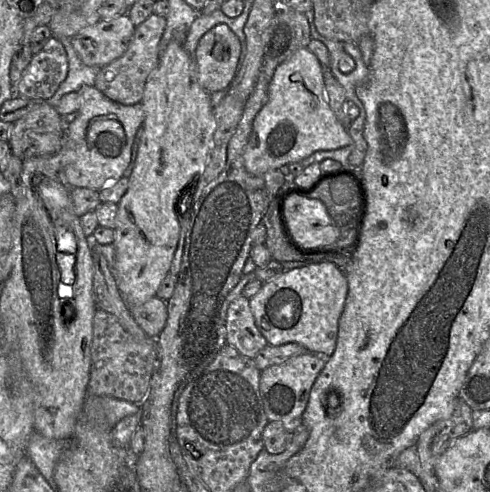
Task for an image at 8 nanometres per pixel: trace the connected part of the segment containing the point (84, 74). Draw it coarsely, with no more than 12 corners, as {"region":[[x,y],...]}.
{"region":[[57,38],[68,59],[68,74],[46,102],[56,108],[62,96],[94,86],[102,67],[85,65],[71,38]]}

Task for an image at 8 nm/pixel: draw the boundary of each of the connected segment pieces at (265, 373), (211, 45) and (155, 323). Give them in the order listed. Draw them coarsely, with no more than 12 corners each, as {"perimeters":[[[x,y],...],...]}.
{"perimeters":[[[308,352],[261,371],[269,422],[302,426],[326,360]],[[221,23],[200,39],[195,62],[209,93],[226,89],[241,54]],[[156,296],[127,304],[146,335],[157,338],[167,321],[166,302]]]}

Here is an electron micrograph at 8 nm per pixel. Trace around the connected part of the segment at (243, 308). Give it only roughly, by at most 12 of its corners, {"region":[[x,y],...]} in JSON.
{"region":[[249,299],[228,306],[226,342],[248,358],[268,345]]}

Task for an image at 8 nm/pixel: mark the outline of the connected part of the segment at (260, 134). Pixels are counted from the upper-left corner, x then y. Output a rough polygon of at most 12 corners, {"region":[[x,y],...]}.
{"region":[[301,48],[274,72],[244,165],[260,176],[352,144]]}

